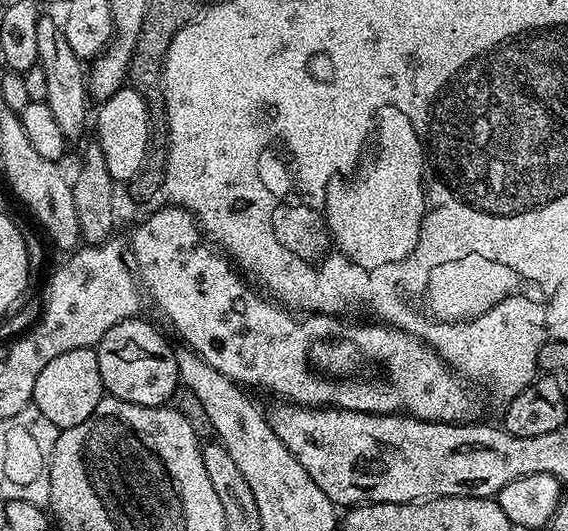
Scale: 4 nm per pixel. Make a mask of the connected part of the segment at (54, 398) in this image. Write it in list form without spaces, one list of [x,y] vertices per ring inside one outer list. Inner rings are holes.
[[[91,347],[70,349],[62,353],[62,357],[54,357],[42,373],[38,373],[38,381],[34,381],[32,403],[54,421],[61,429],[77,427],[94,413],[94,409],[105,398],[106,392],[102,385],[102,373],[98,373],[98,357]]]

